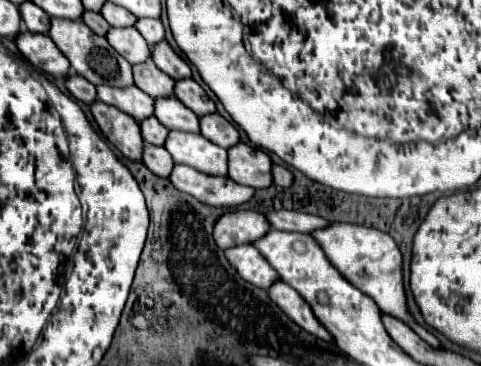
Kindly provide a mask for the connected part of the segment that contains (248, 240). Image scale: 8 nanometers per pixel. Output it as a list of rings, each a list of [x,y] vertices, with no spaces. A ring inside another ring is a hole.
[[[231,210],[223,214],[213,230],[213,238],[219,248],[227,250],[239,244],[253,244],[271,230],[265,214],[253,210]]]

